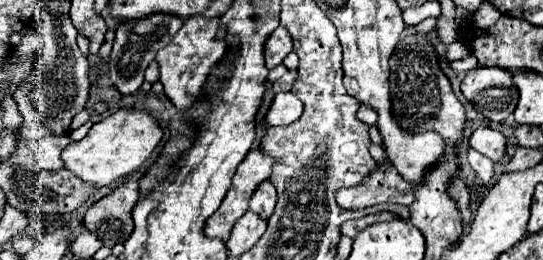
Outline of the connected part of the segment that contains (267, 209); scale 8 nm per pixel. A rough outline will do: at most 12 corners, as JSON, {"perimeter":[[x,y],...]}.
{"perimeter":[[266,180],[252,196],[250,210],[268,220],[276,206],[276,188]]}

